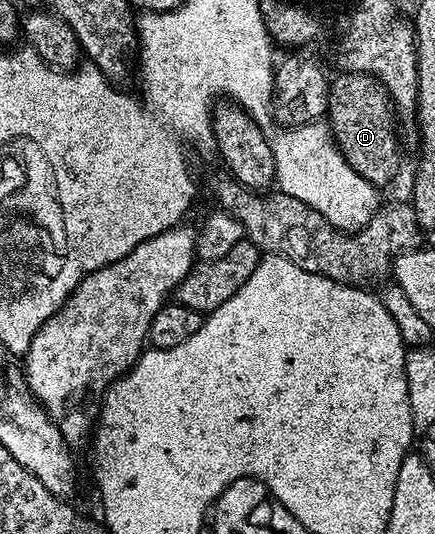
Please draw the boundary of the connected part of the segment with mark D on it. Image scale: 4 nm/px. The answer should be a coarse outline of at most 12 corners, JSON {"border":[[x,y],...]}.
{"border":[[360,71],[330,80],[339,151],[376,189],[399,171],[397,111]]}

